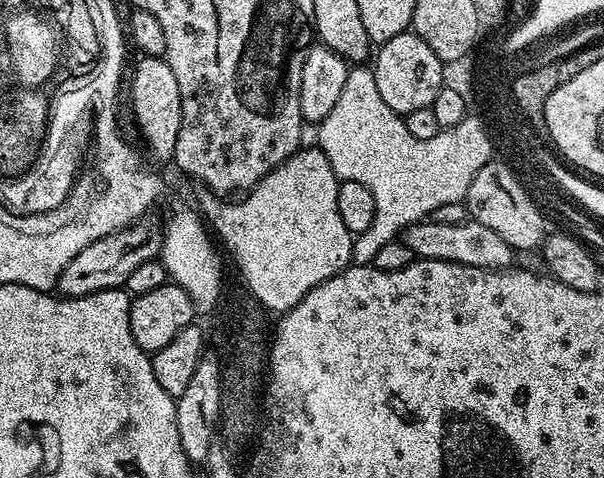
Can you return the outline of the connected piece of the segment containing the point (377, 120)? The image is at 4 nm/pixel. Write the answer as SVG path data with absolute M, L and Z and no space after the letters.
M356 65L349 70L346 85L342 85L342 94L338 96L334 109L330 109L330 113L318 124L318 131L319 150L330 161L337 179L358 181L366 185L370 193L374 193L374 225L355 236L352 241L352 263L356 265L371 264L378 249L393 242L411 223L429 218L442 205L461 202L467 196L476 174L488 164L485 160L485 155L488 155L488 140L481 134L480 126L473 122L437 130L433 139L419 139L412 135L413 128L392 111L386 101L382 101L382 93L378 93L374 73L368 65Z

